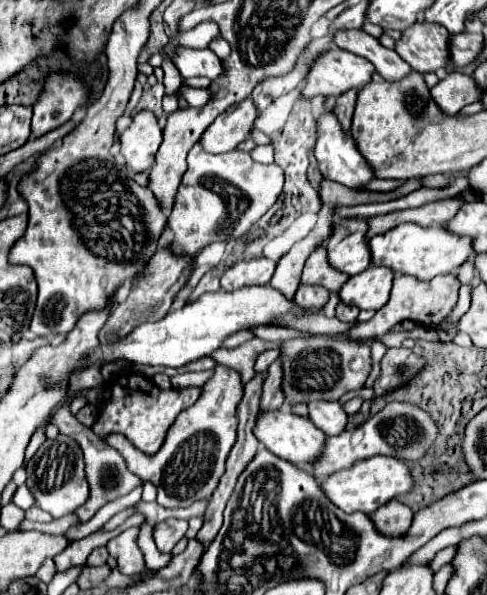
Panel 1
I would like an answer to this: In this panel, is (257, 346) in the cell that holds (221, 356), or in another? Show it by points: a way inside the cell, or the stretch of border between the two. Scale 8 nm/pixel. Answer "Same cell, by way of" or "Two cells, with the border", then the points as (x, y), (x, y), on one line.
Same cell, by way of (239, 352)

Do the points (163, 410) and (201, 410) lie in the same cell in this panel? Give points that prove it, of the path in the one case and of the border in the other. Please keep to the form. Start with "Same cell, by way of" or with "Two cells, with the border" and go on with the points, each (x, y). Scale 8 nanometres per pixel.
Two cells, with the border (160, 450), (176, 417), (181, 412), (184, 412), (184, 409), (188, 409), (188, 407), (196, 403), (202, 394), (203, 386)

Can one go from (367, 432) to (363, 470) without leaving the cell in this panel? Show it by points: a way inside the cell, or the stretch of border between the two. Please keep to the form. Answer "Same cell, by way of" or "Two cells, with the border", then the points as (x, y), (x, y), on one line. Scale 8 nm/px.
Two cells, with the border (324, 478), (342, 469), (349, 469), (354, 463), (368, 460), (376, 455), (396, 457), (396, 459), (407, 462)

